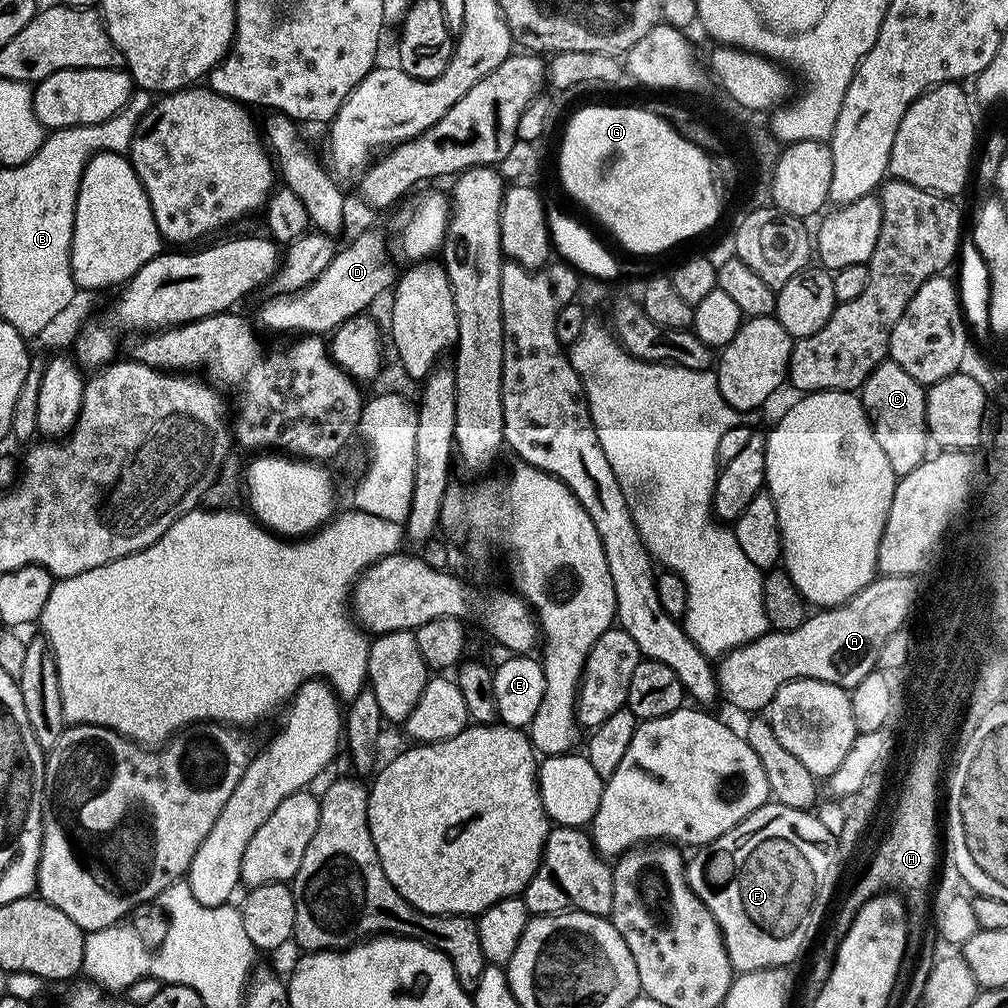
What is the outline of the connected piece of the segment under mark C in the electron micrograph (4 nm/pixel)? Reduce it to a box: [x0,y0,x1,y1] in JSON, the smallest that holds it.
[859,360,930,477]

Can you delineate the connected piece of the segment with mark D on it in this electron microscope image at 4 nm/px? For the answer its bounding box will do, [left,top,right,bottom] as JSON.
[260,232,397,334]

